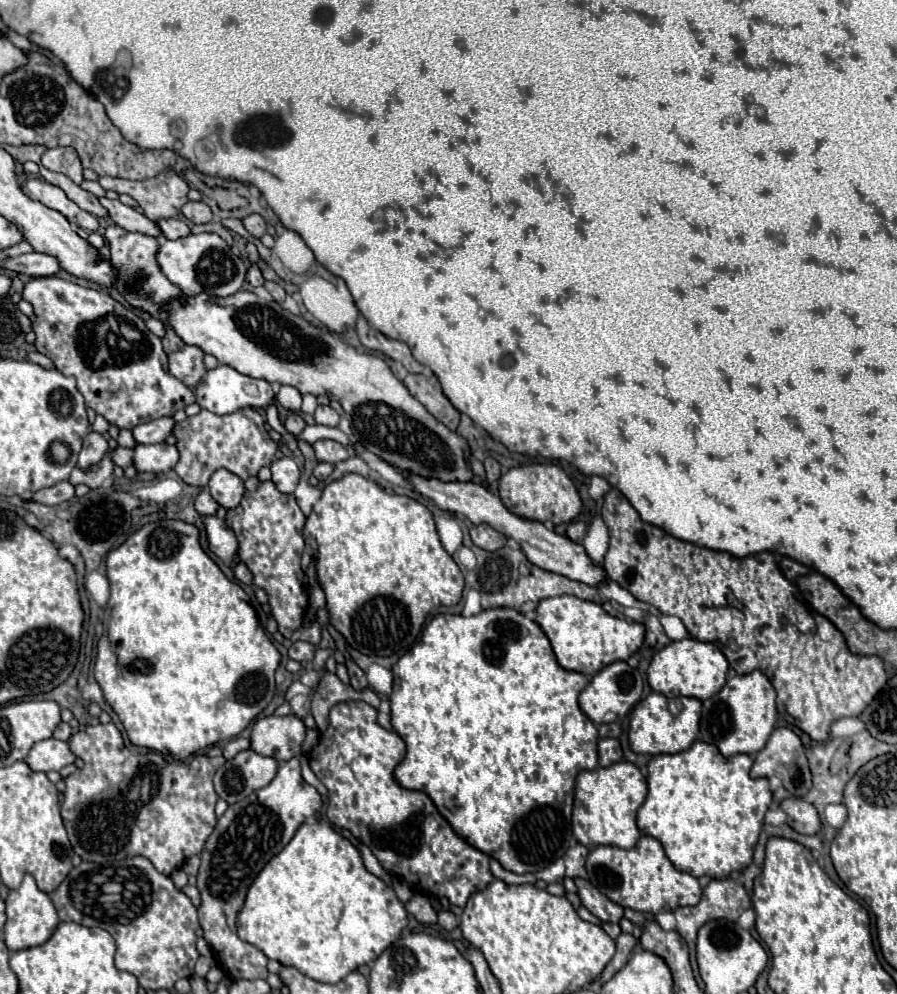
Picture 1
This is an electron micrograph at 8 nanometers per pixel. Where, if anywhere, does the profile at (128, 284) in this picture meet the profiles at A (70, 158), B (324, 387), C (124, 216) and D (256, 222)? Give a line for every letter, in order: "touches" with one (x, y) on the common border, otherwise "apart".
A: apart
B: touches (166, 320)
C: touches (136, 231)
D: apart

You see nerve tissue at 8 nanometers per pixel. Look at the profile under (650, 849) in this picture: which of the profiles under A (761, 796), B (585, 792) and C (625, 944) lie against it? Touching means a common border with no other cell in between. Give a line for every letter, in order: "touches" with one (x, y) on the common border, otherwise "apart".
A: touches (668, 857)
B: touches (616, 845)
C: apart

